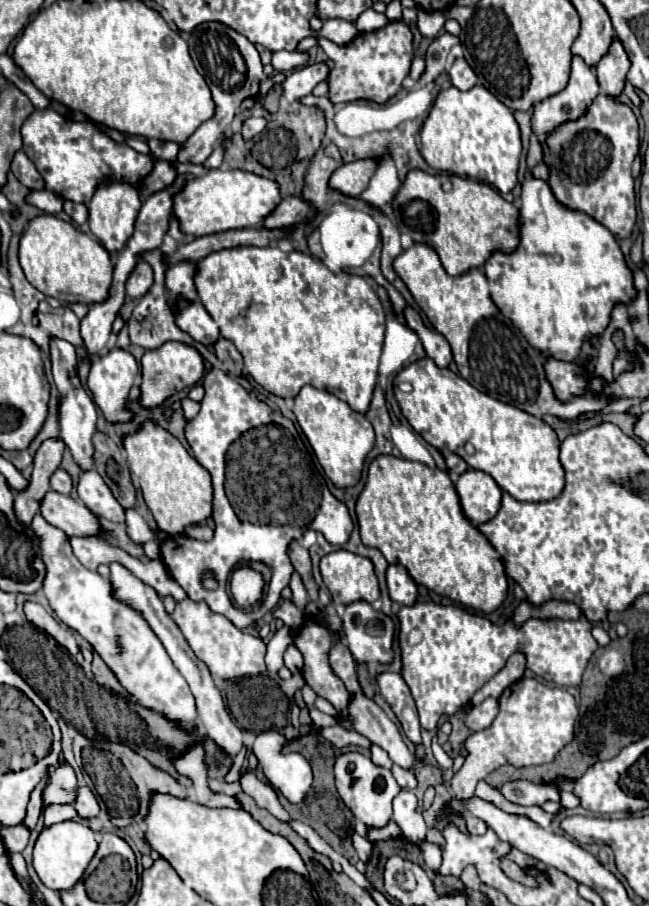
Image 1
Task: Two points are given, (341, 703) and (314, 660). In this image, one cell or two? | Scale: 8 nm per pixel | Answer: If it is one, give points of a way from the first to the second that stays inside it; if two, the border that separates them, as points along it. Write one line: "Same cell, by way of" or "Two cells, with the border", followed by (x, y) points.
Same cell, by way of (325, 682)

